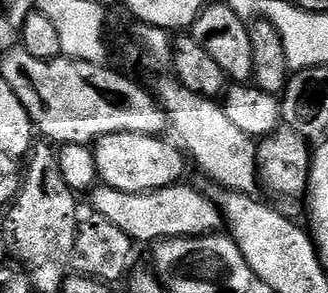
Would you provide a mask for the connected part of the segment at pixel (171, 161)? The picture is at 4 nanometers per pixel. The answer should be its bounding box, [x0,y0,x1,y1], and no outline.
[91,133,187,193]

